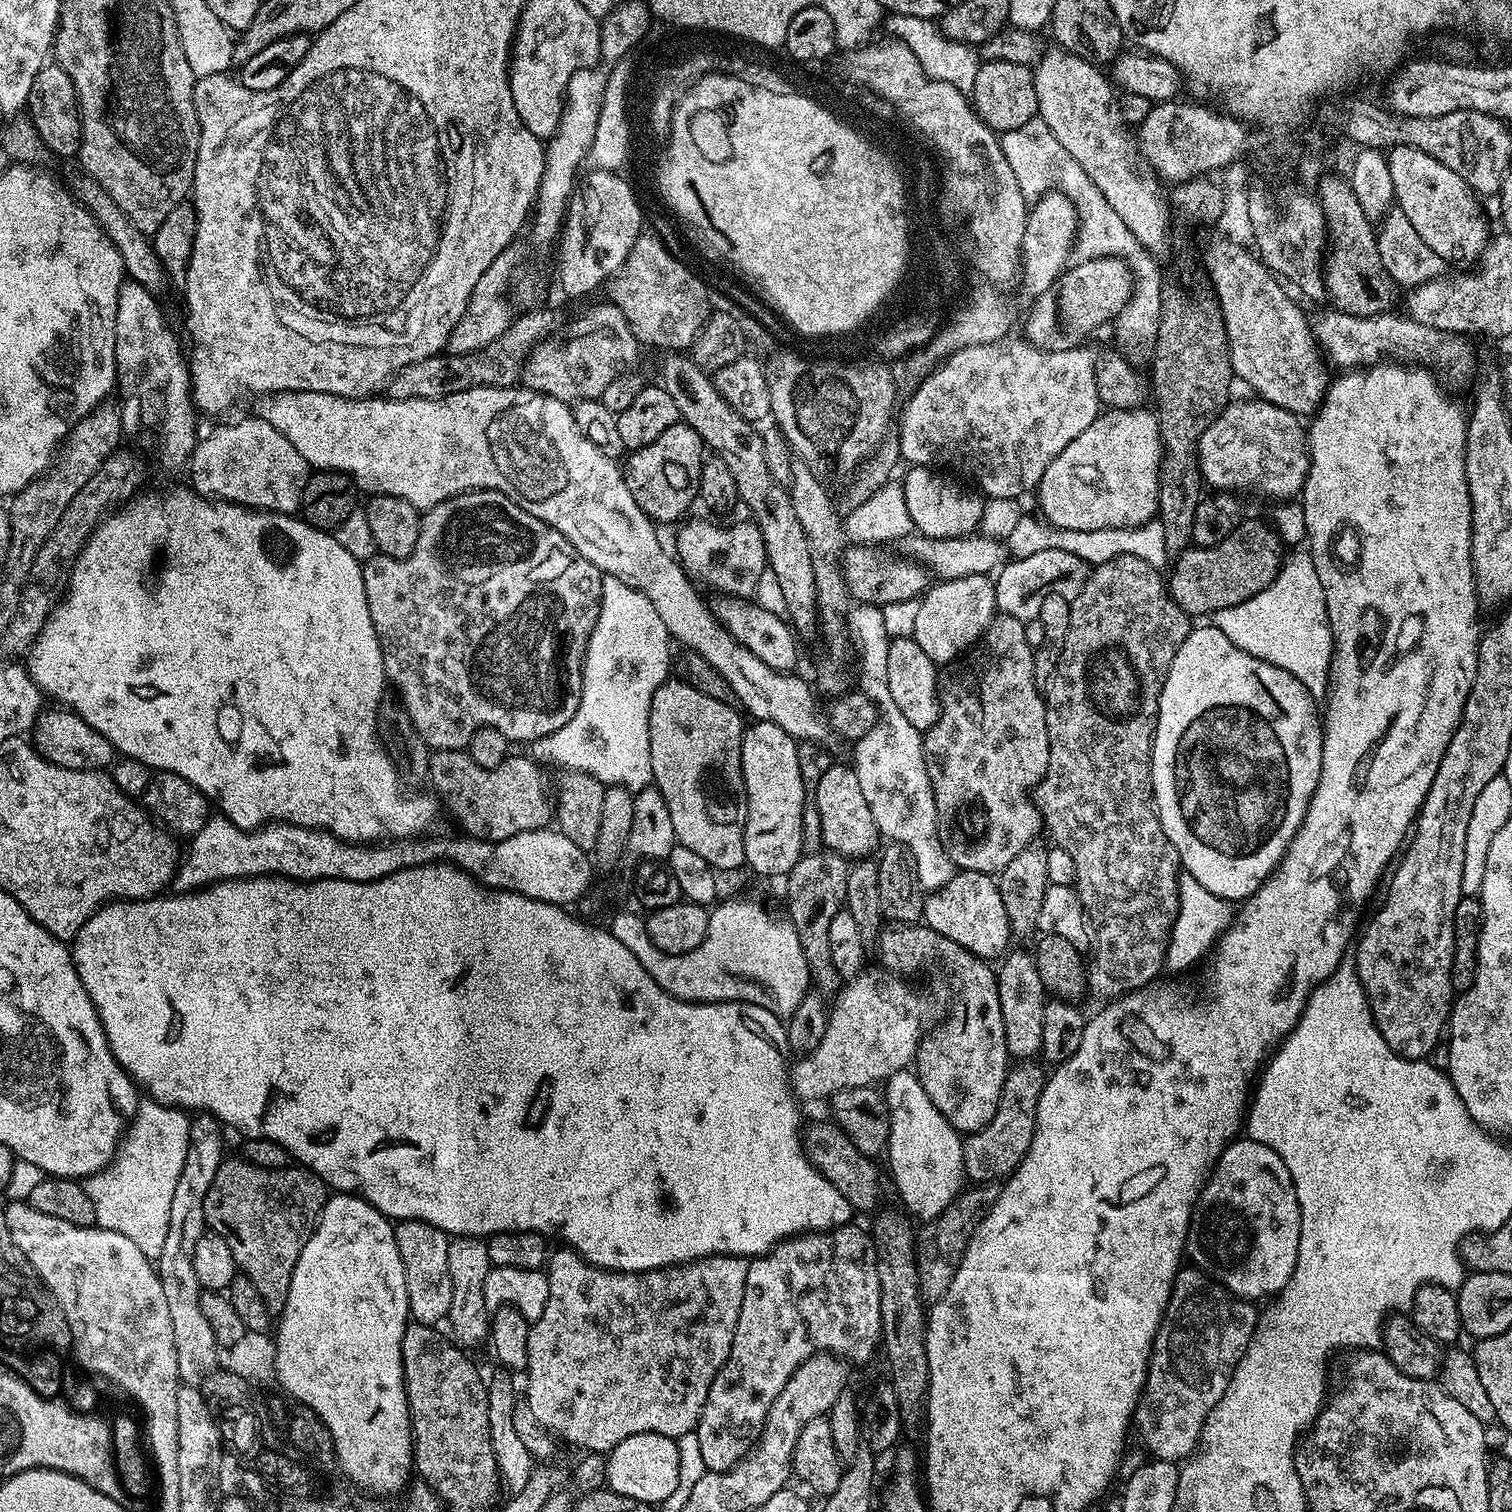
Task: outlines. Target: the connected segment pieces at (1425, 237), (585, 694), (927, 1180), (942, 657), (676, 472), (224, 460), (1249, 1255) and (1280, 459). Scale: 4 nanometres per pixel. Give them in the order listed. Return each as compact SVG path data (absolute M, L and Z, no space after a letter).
M1398 145L1391 149L1386 157L1393 182L1395 203L1402 210L1402 214L1406 214L1406 218L1410 218L1410 226L1414 226L1414 230L1418 230L1418 234L1422 234L1422 242L1426 242L1426 246L1437 250L1443 249L1443 244L1448 248L1461 248L1466 255L1479 257L1489 244L1490 233L1488 234L1488 224L1484 221L1483 214L1480 213L1478 202L1480 200L1477 193L1469 187L1467 181L1450 170L1449 166L1444 166L1430 154L1426 154L1412 145Z
M613 576L607 577L606 582L602 586L602 594L600 595L600 616L596 619L594 630L588 639L588 650L584 653L584 686L580 693L580 705L578 710L574 710L574 718L570 718L570 722L566 722L566 726L562 726L562 730L554 730L554 734L543 736L537 740L531 741L530 751L531 759L539 762L541 765L557 764L561 770L568 772L586 772L593 774L603 774L609 772L612 776L640 776L640 784L644 786L651 785L652 767L650 766L650 706L654 694L658 690L658 686L662 686L665 680L669 679L668 663L672 660L672 652L668 649L670 645L670 637L666 626L662 622L662 618L658 618L658 610L654 610L654 606L644 595L638 590L634 590L630 586L623 584L618 578Z
M915 1071L893 1074L887 1079L886 1087L886 1108L891 1123L886 1153L888 1164L892 1167L892 1180L908 1203L907 1211L917 1221L938 1219L955 1203L966 1184L964 1140L956 1127L938 1110L938 1106L930 1102L930 1094L926 1094Z
M991 575L959 576L953 580L933 583L915 605L916 617L910 629L912 639L918 642L918 646L922 646L922 650L926 650L926 654L930 654L937 666L950 663L972 643L975 645L992 625L998 612L995 594L996 586Z
M677 422L662 430L662 434L654 438L654 442L635 449L623 461L622 471L626 490L630 490L634 502L657 525L663 526L676 519L679 521L685 515L683 512L692 503L697 503L700 469L706 463L704 452L706 453L706 445L698 433L688 424Z
M259 418L251 419L240 420L237 424L224 424L197 443L190 457L191 487L199 496L209 497L216 502L240 504L243 508L261 512L299 513L304 488L310 483L308 463L302 458L302 454L298 454L298 450L294 450L294 446L290 446L290 442L286 442L283 434L270 426L270 422Z
M1237 1138L1228 1147L1224 1153L1220 1155L1220 1159L1216 1161L1216 1167L1205 1183L1203 1192L1200 1193L1200 1203L1198 1205L1198 1228L1204 1231L1204 1244L1208 1248L1216 1251L1216 1260L1224 1267L1224 1280L1227 1291L1233 1297L1243 1298L1248 1302L1256 1302L1259 1296L1275 1297L1276 1293L1282 1291L1290 1282L1290 1278L1294 1274L1294 1266L1298 1262L1299 1242L1300 1242L1300 1202L1296 1197L1296 1187L1290 1176L1290 1170L1286 1166L1286 1162L1282 1162L1280 1155L1274 1151L1268 1144L1259 1144L1247 1138Z
M1259 398L1244 400L1241 404L1229 403L1224 413L1200 435L1196 456L1200 464L1203 483L1212 490L1237 490L1236 488L1261 488L1276 502L1292 502L1303 493L1308 477L1308 438L1301 417L1282 410Z

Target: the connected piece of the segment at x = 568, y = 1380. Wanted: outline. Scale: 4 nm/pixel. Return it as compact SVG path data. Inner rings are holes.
M560 1246L548 1257L546 1275L550 1286L550 1298L546 1310L537 1320L531 1321L528 1346L528 1408L532 1416L548 1432L569 1440L584 1448L588 1454L607 1454L618 1442L634 1434L657 1432L663 1436L679 1438L695 1432L700 1415L706 1406L710 1386L718 1370L728 1360L730 1346L734 1342L734 1330L738 1326L738 1314L742 1310L742 1298L746 1294L746 1274L749 1261L743 1256L705 1256L703 1260L691 1260L689 1264L673 1264L671 1268L656 1268L653 1272L611 1272L588 1263L571 1247Z

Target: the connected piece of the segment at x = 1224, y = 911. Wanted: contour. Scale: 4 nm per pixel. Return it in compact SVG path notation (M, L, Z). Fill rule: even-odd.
M1181 875L1180 912L1172 924L1171 934L1168 935L1167 971L1184 972L1187 968L1194 967L1204 955L1207 957L1215 949L1220 937L1233 923L1234 908L1229 901L1210 894L1210 890L1206 890L1206 886L1202 886L1202 882L1198 882L1193 876Z

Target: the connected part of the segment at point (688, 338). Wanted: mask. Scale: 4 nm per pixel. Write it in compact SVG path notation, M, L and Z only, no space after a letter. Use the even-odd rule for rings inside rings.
M660 238L641 239L638 251L627 265L628 276L617 274L607 281L607 299L616 304L622 314L626 314L632 332L641 345L653 344L663 350L688 350L697 343L701 330L710 319L708 288L666 245Z

